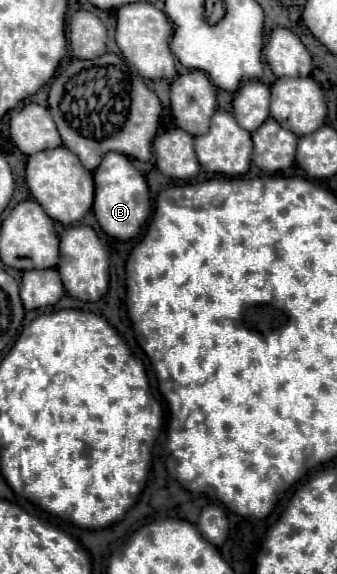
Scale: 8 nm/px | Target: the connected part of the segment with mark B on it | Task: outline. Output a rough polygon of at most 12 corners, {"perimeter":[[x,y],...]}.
{"perimeter":[[126,155],[94,171],[94,215],[122,241],[150,215],[146,179]]}

